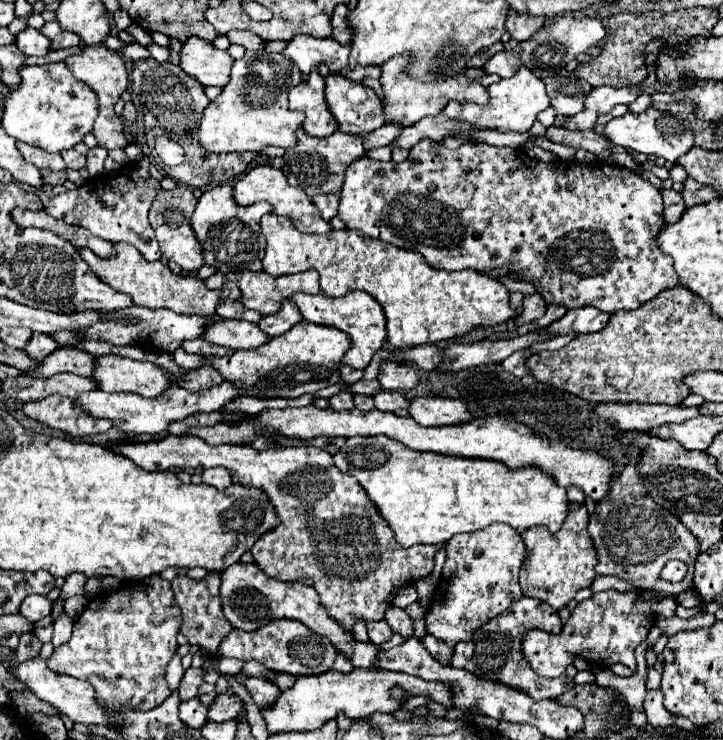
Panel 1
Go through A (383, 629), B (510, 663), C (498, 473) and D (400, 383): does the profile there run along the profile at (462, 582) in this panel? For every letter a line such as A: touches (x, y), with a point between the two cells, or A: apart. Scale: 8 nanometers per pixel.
A: apart
B: touches (487, 622)
C: touches (485, 527)
D: apart

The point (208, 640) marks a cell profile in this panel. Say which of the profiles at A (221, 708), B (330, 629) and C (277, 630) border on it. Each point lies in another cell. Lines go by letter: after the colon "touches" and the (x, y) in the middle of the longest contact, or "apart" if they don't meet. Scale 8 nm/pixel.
A: apart
B: touches (221, 602)
C: touches (222, 641)

